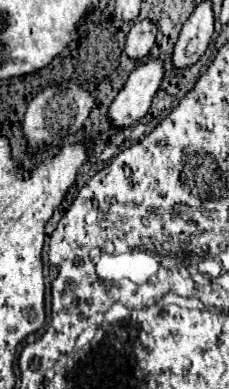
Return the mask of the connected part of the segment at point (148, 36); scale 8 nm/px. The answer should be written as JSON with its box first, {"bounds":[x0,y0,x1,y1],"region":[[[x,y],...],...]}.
{"bounds":[124,20,156,60],"region":[[[142,20],[132,26],[132,30],[126,38],[124,52],[128,54],[128,58],[140,60],[140,58],[148,56],[154,42],[156,42],[156,26],[150,20]]]}

